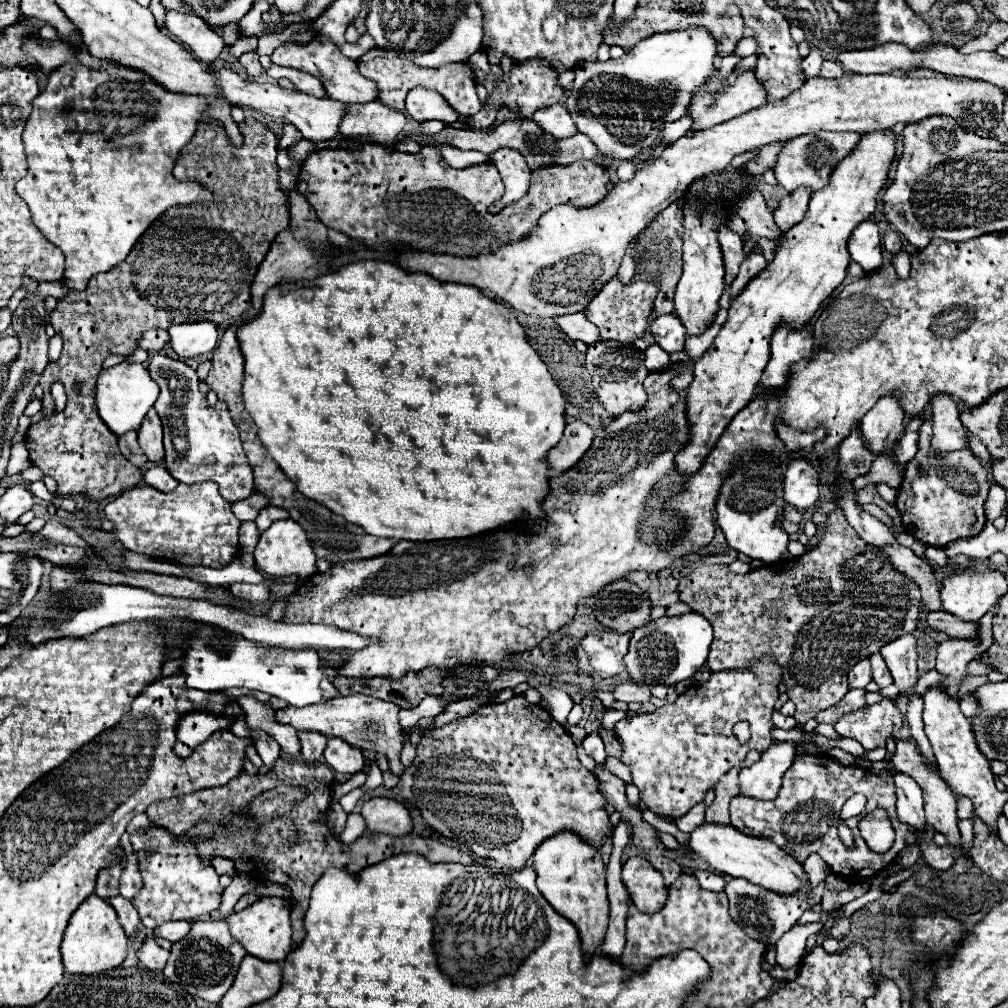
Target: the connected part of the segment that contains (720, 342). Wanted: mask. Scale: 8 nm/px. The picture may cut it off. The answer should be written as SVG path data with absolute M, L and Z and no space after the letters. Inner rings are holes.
M893 130L863 134L861 140L851 150L851 154L833 168L829 176L829 184L811 194L809 210L805 218L779 238L775 260L755 280L751 280L737 298L733 298L727 322L719 330L709 350L695 362L693 382L687 388L687 396L685 396L687 410L685 412L687 412L687 422L691 426L689 428L691 432L689 432L689 440L685 448L681 448L675 454L675 470L679 472L679 476L691 476L701 468L703 460L715 448L717 440L721 438L723 430L733 420L733 416L741 408L745 408L755 396L755 386L769 360L769 342L771 342L771 332L775 330L775 326L777 324L791 324L793 328L803 326L817 312L821 302L829 298L831 292L845 280L847 266L851 262L849 252L847 252L847 240L853 228L875 212L877 194L887 182L887 174L895 158L895 152L897 152L897 136L893 134Z

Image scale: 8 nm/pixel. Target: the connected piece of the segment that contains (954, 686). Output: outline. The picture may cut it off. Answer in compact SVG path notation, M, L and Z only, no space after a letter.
M997 606L991 608L989 616L983 616L979 624L985 628L985 636L979 640L945 640L937 646L937 666L935 670L943 674L945 678L935 686L949 696L957 696L961 680L967 676L967 664L975 658L979 658L987 648L993 644L993 634L991 634L991 618L995 616Z

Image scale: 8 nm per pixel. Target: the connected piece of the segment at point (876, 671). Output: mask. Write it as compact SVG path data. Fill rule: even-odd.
M871 654L869 656L869 662L871 662L871 670L873 670L873 682L879 688L885 688L885 686L893 684L891 674L887 672L887 664L883 664L883 658L879 654Z

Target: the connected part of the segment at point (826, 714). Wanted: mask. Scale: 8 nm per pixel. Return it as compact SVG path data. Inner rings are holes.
M827 708L827 710L821 710L821 712L815 716L815 720L817 720L817 722L825 722L825 724L835 724L841 714L843 714L843 712L841 712L839 708Z

